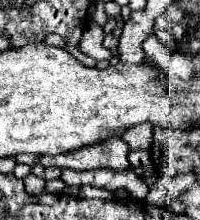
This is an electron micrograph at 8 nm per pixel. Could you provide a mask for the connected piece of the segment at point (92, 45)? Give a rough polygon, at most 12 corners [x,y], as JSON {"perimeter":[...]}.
{"perimeter":[[97,23],[83,31],[79,49],[87,55],[111,59],[111,51],[101,45],[103,27]]}

